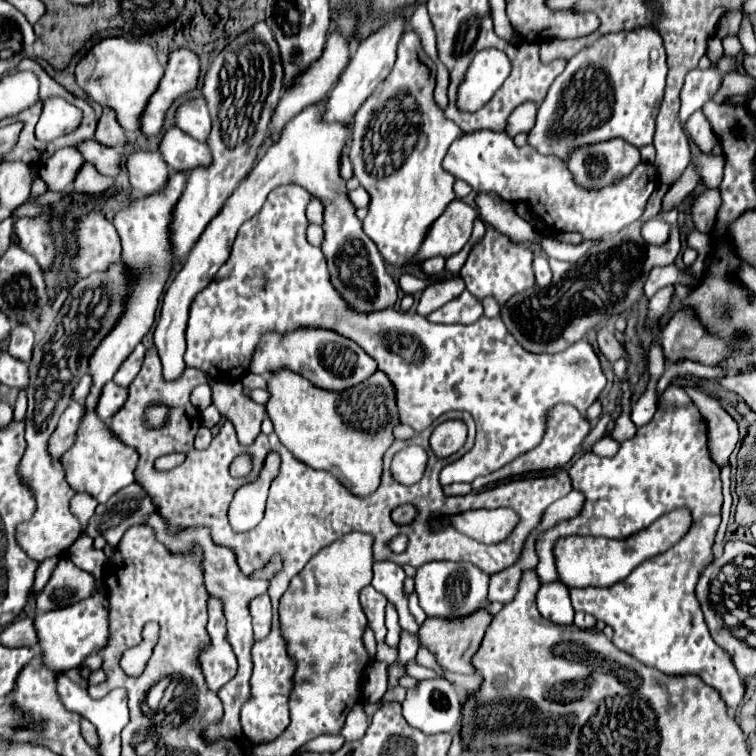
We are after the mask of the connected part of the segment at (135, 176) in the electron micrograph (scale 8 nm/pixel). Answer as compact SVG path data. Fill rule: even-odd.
M135 152L127 158L129 182L145 196L161 192L169 180L169 166L159 152Z

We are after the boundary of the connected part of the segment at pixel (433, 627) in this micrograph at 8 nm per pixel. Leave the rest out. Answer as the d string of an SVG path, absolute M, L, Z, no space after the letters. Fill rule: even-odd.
M485 600L483 608L469 614L469 616L461 616L461 618L427 618L421 626L419 626L419 640L421 646L425 646L427 650L433 652L433 656L437 658L439 666L451 672L463 672L463 674L473 674L475 668L471 666L471 656L477 652L477 648L481 646L483 634L489 626L489 622L493 620L493 616L489 614L489 606L491 602Z

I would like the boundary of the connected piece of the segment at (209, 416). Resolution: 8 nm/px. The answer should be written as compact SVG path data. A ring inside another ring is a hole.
M209 406L209 408L203 410L203 424L207 428L213 428L219 420L221 420L221 414L219 414L219 410L215 406Z

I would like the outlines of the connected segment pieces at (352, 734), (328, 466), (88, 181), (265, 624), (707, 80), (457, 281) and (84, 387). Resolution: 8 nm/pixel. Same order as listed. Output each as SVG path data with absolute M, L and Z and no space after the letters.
M357 704L357 706L349 712L349 716L347 716L347 720L345 720L345 726L341 728L339 734L341 734L347 742L351 742L351 740L359 740L359 738L365 734L365 730L367 730L367 718L365 718L365 714L363 714L363 706Z
M377 370L369 380L345 392L325 392L309 384L309 380L293 376L293 372L277 372L277 376L269 378L269 392L271 398L267 402L267 414L273 420L275 434L297 460L309 464L315 470L331 472L355 496L369 496L379 488L383 474L383 454L395 442L393 428L401 424L395 388L387 374Z
M85 162L85 168L77 174L77 180L73 182L73 188L77 194L103 194L113 186L113 178L103 176L97 172L97 168L89 162Z
M261 594L257 596L257 600L253 600L251 608L251 616L253 616L253 630L255 630L255 640L265 638L271 632L271 600L269 594Z
M709 68L709 70L691 70L687 74L687 80L685 80L685 86L681 90L681 124L687 122L687 118L699 110L705 102L709 102L717 88L721 84L721 74L715 70L715 68Z
M447 276L443 280L427 286L423 290L423 294L421 294L417 314L429 316L433 310L437 310L443 304L447 304L449 300L457 298L463 290L465 290L465 284L463 284L463 280L459 276Z
M89 374L84 375L73 390L73 398L77 401L85 401L89 394L91 384L92 377Z

